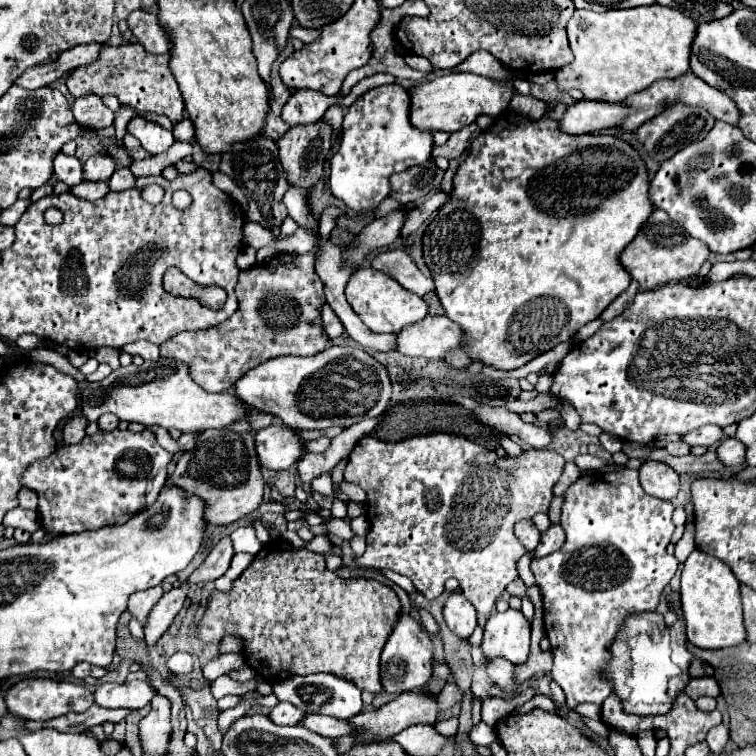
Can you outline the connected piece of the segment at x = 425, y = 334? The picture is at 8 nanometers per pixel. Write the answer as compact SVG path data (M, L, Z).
M426 316L422 322L416 322L412 326L404 326L396 334L396 350L406 356L424 356L424 358L444 358L446 352L460 348L462 330L446 316Z

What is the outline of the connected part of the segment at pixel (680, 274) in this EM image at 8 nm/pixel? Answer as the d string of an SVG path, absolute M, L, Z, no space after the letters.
M654 210L650 218L642 224L636 238L620 254L620 264L640 284L642 290L652 290L672 280L678 282L678 280L696 276L702 262L708 260L710 256L710 248L704 242L694 240L692 236L686 234L684 228L676 226L676 222L672 220L668 224L668 220L670 218L668 214L664 214L664 210Z

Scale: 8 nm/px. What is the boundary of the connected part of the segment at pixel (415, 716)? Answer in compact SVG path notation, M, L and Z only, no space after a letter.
M408 692L398 696L396 700L392 700L390 704L374 710L374 712L364 712L358 714L356 718L348 720L348 726L352 726L352 734L348 734L346 744L338 746L336 750L340 754L350 752L356 744L372 744L372 742L384 742L388 738L394 738L400 730L412 726L412 724L434 724L436 722L436 700L424 694L416 694L416 692Z

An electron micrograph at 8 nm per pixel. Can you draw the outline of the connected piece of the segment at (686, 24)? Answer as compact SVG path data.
M652 4L652 6L638 6L630 10L608 10L596 14L590 10L576 10L568 22L568 40L574 52L574 62L562 66L554 72L554 80L562 92L570 92L572 88L582 90L586 100L598 102L624 102L630 94L646 90L654 80L660 78L678 78L690 70L690 52L692 42L696 38L698 24L684 16L680 10Z

